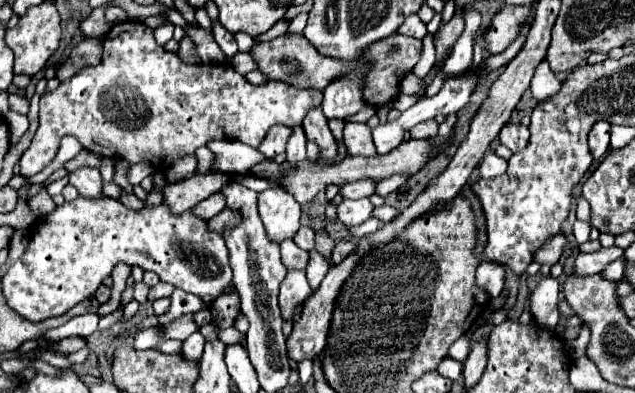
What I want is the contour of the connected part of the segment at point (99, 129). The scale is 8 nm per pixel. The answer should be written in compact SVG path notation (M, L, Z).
M124 21L124 23L114 25L114 27L106 33L106 37L104 37L104 55L102 55L102 61L100 61L96 67L84 67L84 69L80 69L72 79L62 81L62 83L58 85L58 89L54 89L54 91L42 95L42 99L40 99L40 127L38 127L38 131L36 131L36 135L34 135L30 147L28 147L28 151L20 157L18 167L20 167L20 175L22 175L22 177L28 177L28 179L34 177L36 173L40 173L40 171L56 157L56 151L58 151L58 147L60 147L60 139L62 139L64 135L74 135L74 137L82 143L84 149L88 149L88 151L92 151L92 153L96 153L96 155L100 155L100 157L126 159L126 161L130 161L130 163L146 161L146 163L150 163L152 167L158 167L158 165L160 165L160 169L164 171L164 169L168 169L176 159L180 159L180 157L184 157L184 155L192 155L192 153L196 151L196 147L206 145L208 139L226 139L226 137L228 137L228 139L238 139L238 141L242 141L242 143L246 143L246 145L250 145L250 147L258 147L258 145L262 143L262 139L266 137L266 133L268 133L268 129L270 129L272 125L284 123L284 125L294 127L296 123L302 123L304 111L308 111L308 107L312 107L312 99L316 99L316 103L320 103L320 91L316 91L316 95L312 95L308 89L298 89L298 87L288 85L288 83L282 83L282 81L270 81L270 83L258 87L258 85L248 83L244 75L236 73L234 67L232 67L230 63L220 63L220 65L204 65L204 63L200 63L200 65L186 65L186 63L182 63L182 61L178 59L176 53L164 51L164 49L154 41L152 29L150 29L148 25L144 25L144 23L134 23L134 21Z

